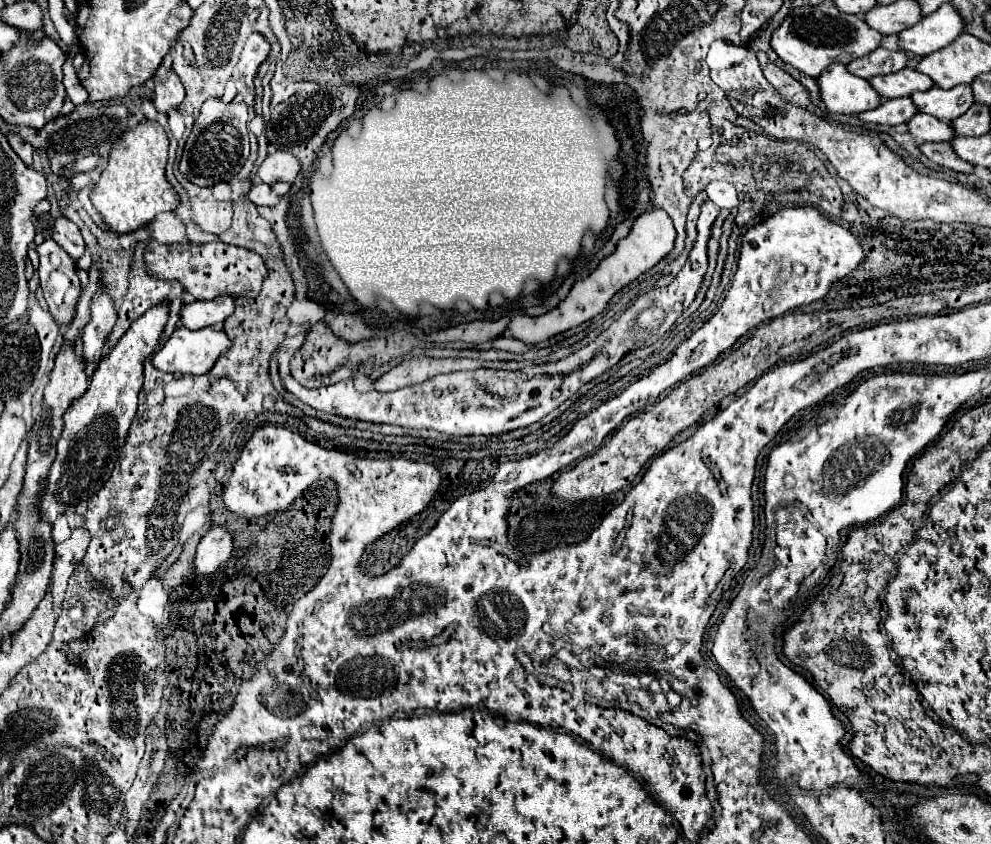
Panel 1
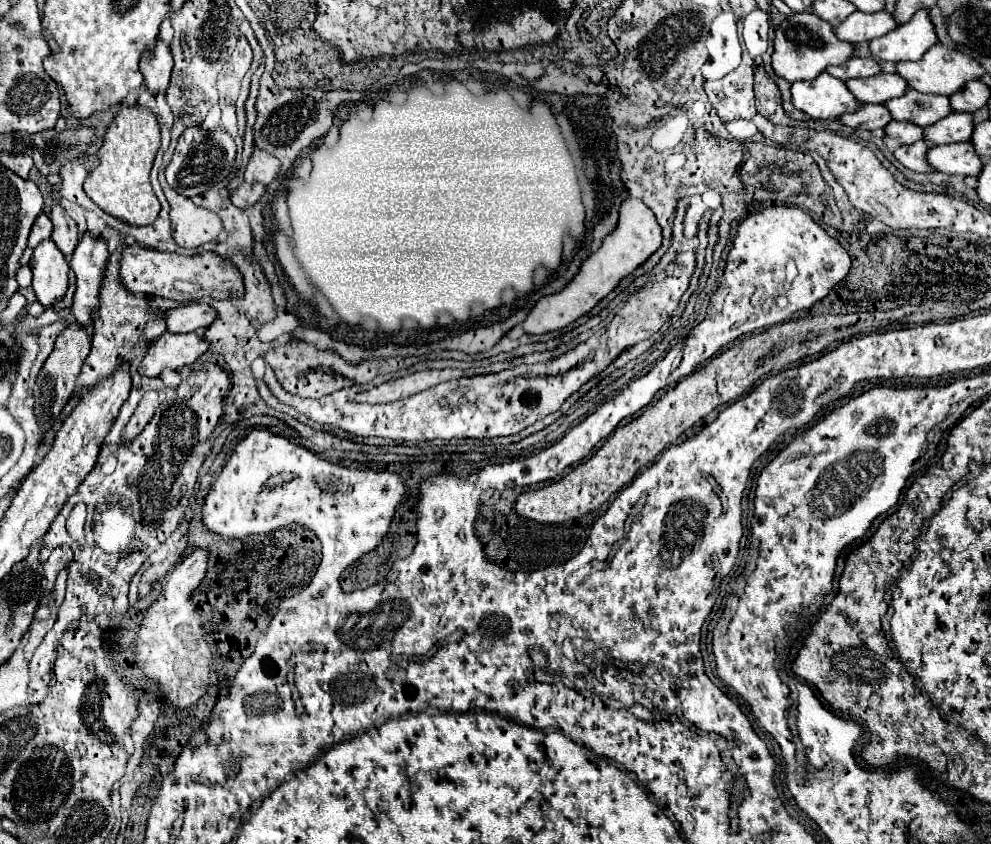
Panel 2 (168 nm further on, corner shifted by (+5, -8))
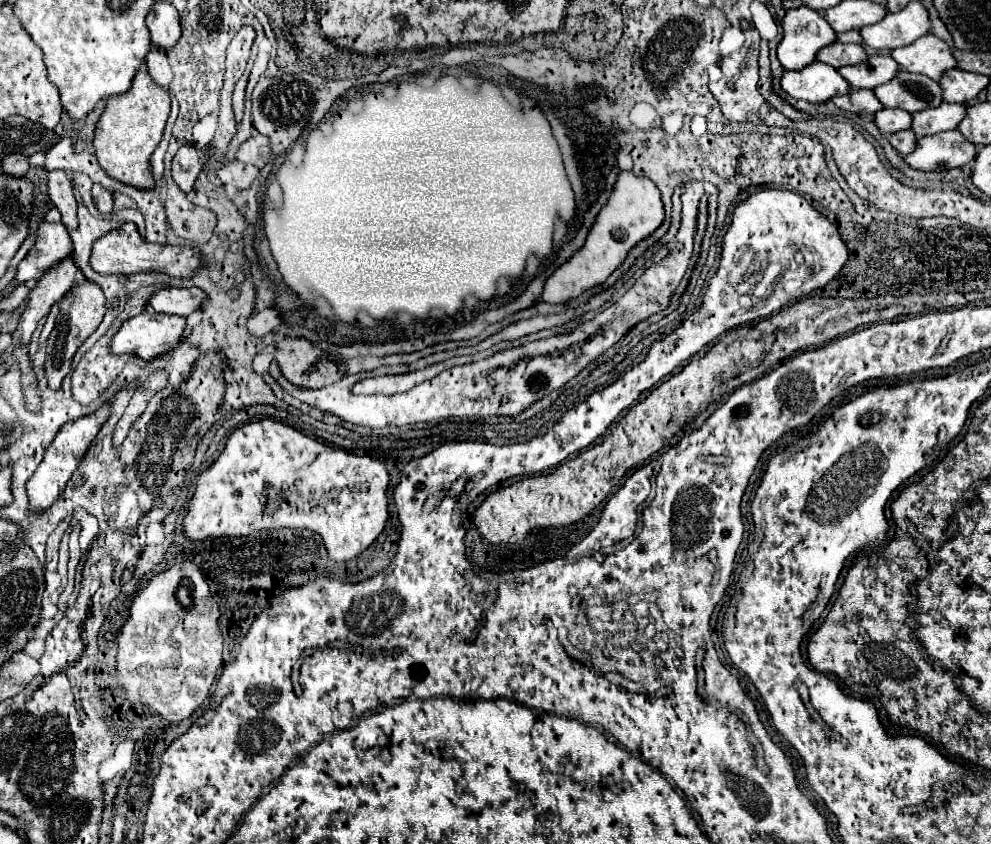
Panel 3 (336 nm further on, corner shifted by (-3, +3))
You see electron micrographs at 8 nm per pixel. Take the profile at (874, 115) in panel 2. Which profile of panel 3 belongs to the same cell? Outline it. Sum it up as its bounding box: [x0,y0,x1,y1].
[830,89,882,113]

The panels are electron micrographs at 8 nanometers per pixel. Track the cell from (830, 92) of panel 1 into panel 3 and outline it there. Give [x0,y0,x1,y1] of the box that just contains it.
[780,61,850,103]

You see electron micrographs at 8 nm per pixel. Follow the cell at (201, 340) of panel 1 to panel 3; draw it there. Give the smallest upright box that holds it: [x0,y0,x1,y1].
[110,311,186,361]

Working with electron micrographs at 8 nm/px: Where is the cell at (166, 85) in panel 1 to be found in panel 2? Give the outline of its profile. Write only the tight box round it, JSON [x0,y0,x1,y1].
[140,40,172,96]

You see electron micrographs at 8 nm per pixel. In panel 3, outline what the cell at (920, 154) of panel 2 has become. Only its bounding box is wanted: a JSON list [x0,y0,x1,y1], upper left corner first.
[888,129,916,155]

